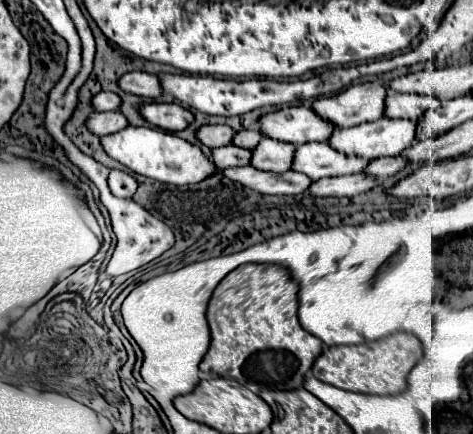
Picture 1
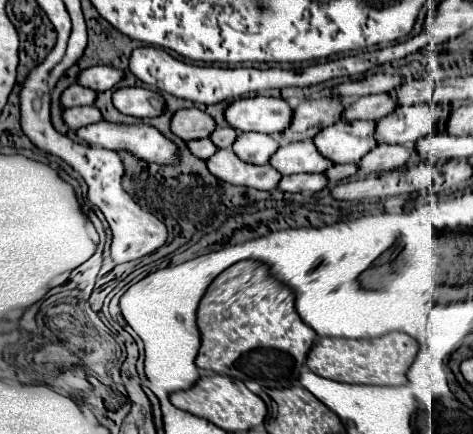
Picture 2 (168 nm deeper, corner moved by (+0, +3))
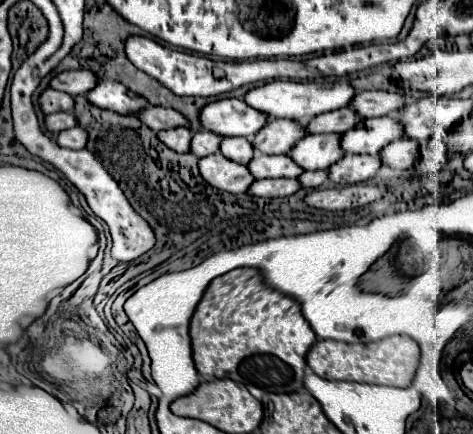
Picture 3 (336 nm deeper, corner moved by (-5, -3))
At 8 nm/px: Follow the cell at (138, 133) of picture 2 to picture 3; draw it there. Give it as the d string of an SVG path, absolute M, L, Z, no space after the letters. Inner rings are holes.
M80 127L64 129L56 137L56 145L68 147L68 149L82 149L86 145L86 131L80 129Z

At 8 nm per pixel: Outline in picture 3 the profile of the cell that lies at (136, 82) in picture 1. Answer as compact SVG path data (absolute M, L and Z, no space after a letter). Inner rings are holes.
M88 69L80 71L62 71L50 79L50 87L64 91L68 95L84 95L96 85L96 75Z

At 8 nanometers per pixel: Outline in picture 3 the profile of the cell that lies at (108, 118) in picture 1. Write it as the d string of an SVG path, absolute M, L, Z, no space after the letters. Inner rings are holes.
M52 113L52 115L44 117L44 127L50 133L58 133L58 131L76 127L76 119L74 119L72 113Z

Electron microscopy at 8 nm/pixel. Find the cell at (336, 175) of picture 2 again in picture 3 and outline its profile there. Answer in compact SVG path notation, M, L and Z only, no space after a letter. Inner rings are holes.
M304 171L302 175L296 177L298 183L306 189L314 189L314 187L320 187L328 181L328 173L326 171Z

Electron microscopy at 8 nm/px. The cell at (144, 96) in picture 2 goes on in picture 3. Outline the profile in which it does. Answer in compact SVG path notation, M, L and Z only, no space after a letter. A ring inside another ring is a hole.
M98 79L96 87L86 93L86 99L96 107L110 109L110 111L116 111L122 115L132 115L134 111L140 111L148 105L146 99L132 93L122 83L104 81L104 79Z

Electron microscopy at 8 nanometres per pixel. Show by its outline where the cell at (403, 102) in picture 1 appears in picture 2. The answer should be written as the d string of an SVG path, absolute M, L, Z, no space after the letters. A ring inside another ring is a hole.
M367 95L367 97L359 97L355 101L351 101L345 109L345 119L371 119L371 121L379 121L387 115L391 115L391 111L395 111L395 97L391 95Z

